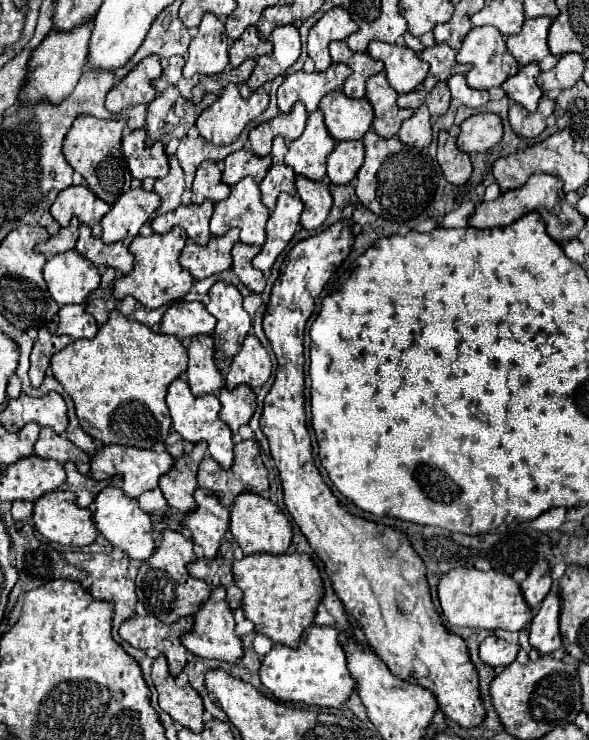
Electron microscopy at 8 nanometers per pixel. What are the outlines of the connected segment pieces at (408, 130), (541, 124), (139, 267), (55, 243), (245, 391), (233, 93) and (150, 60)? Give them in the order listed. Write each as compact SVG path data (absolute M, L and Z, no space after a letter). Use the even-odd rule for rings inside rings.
M421 106L409 120L405 120L397 132L399 140L413 148L427 148L431 144L431 122L429 122L429 110L427 106Z
M543 96L539 100L537 112L533 112L533 114L527 112L525 108L521 108L521 104L511 104L509 124L515 134L519 134L523 138L537 138L545 130L547 118L553 114L553 110L555 110L555 104L547 96Z
M179 226L169 230L167 234L151 234L151 236L133 238L133 242L129 246L129 252L135 258L133 270L129 274L125 274L123 278L115 280L113 296L117 300L123 300L125 296L133 296L145 308L151 308L151 310L165 306L167 302L175 302L175 300L183 298L193 286L191 272L187 272L185 268L181 268L181 264L177 264L177 258L181 254L185 242L187 242L187 234Z
M73 218L69 226L61 228L55 236L51 236L45 244L43 244L43 254L47 258L55 256L55 254L61 254L61 252L67 252L67 250L73 250L75 248L75 242L77 242L77 226L79 226L79 220Z
M237 386L235 390L227 390L223 388L219 392L219 400L221 400L221 420L233 430L233 434L249 424L257 404L255 404L255 394L249 386Z
M227 84L213 106L197 118L201 138L215 146L227 146L237 140L243 128L269 106L269 94L259 88L249 98L241 98L235 84Z
M147 56L141 60L109 94L105 100L105 108L113 114L135 106L135 104L149 104L157 96L151 80L161 76L159 56Z

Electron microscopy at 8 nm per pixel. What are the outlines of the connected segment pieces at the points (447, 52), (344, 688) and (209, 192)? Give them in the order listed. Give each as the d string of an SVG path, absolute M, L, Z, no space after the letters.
M435 44L433 48L427 48L419 54L423 62L427 62L431 68L429 72L437 76L437 80L449 80L453 74L465 74L471 66L461 66L455 62L455 50L447 48L447 44Z
M309 626L297 648L275 644L261 662L261 682L281 702L303 702L309 706L341 708L355 692L355 680L347 670L347 658L341 644L341 632L333 626Z
M205 160L199 166L199 172L195 174L191 192L193 192L193 196L191 196L193 204L203 204L205 200L211 200L213 204L217 204L229 196L231 188L221 182L219 166L211 160Z

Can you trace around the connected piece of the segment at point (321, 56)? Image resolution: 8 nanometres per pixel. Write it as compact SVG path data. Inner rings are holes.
M333 8L319 18L319 22L309 30L309 38L307 38L309 58L315 62L317 72L323 72L331 64L331 56L327 48L329 42L345 40L353 32L357 32L357 24L343 8Z

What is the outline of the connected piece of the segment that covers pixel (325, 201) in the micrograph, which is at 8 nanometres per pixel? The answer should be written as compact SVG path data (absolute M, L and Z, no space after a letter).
M297 176L295 184L297 184L297 194L305 204L305 210L301 214L301 226L305 230L317 230L329 216L333 204L329 188L323 182L313 182L307 180L305 176Z

